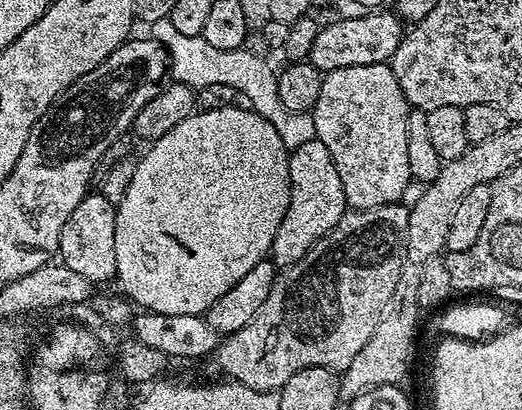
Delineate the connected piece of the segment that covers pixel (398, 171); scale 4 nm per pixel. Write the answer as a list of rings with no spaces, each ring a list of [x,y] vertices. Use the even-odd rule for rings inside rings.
[[[388,64],[346,66],[342,70],[324,73],[324,85],[311,113],[316,139],[330,150],[330,158],[334,158],[334,166],[338,166],[338,178],[342,178],[342,190],[348,199],[349,209],[377,208],[399,204],[405,199],[404,191],[414,180],[406,152],[409,111],[408,99],[402,94],[402,86],[398,86],[398,78],[394,78]]]

